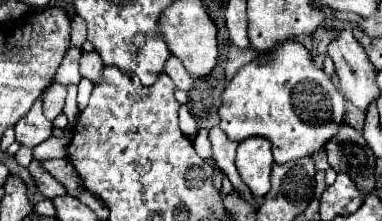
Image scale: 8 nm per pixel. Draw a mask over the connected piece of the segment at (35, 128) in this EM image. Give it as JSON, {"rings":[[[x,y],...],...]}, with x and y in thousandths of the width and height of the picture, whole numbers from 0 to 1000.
{"rings":[[[94,457],[73,502],[73,529],[42,566],[42,638],[68,665],[94,665],[126,620],[136,620],[136,548],[126,548],[110,511],[110,457]]]}

